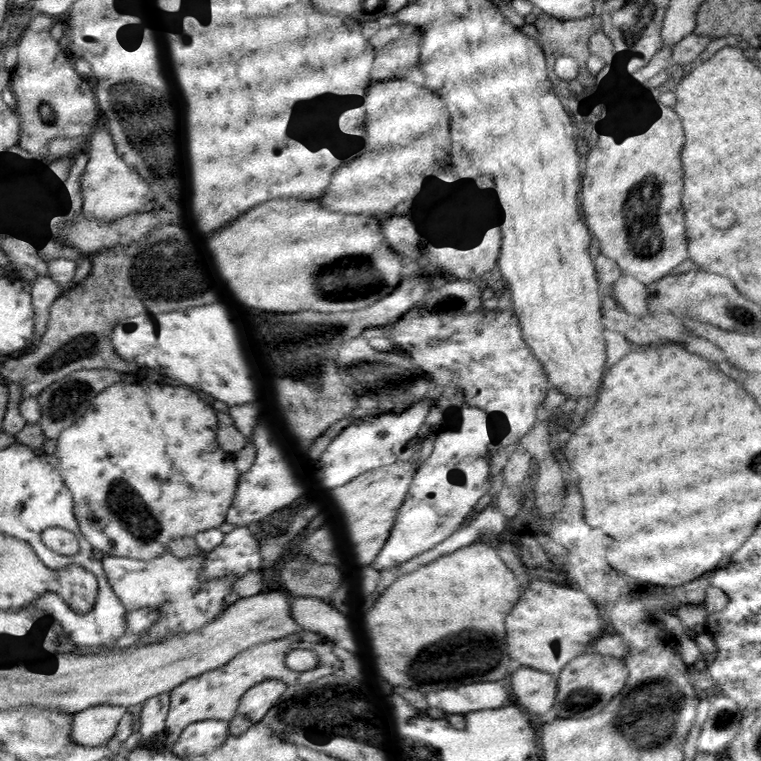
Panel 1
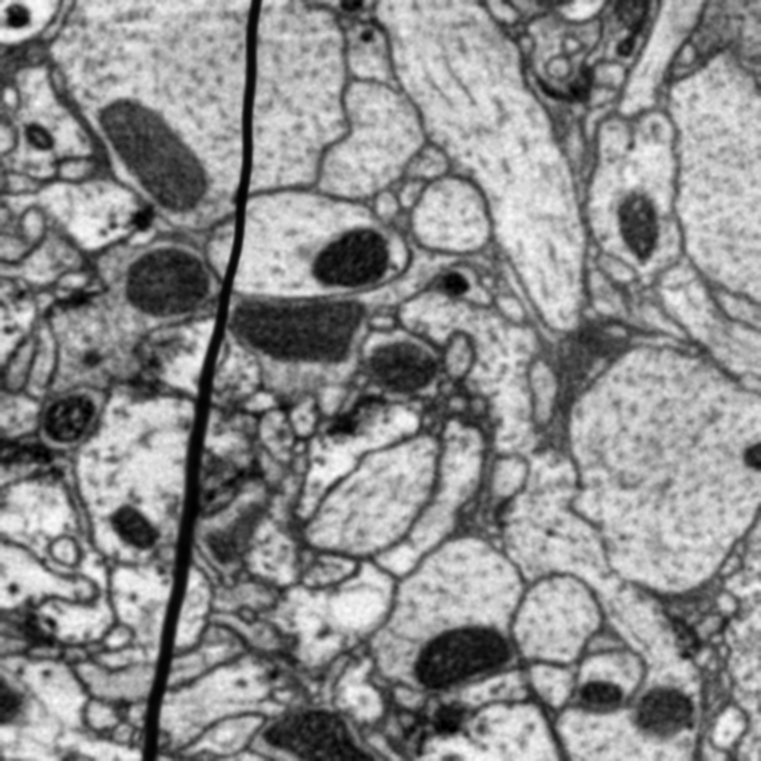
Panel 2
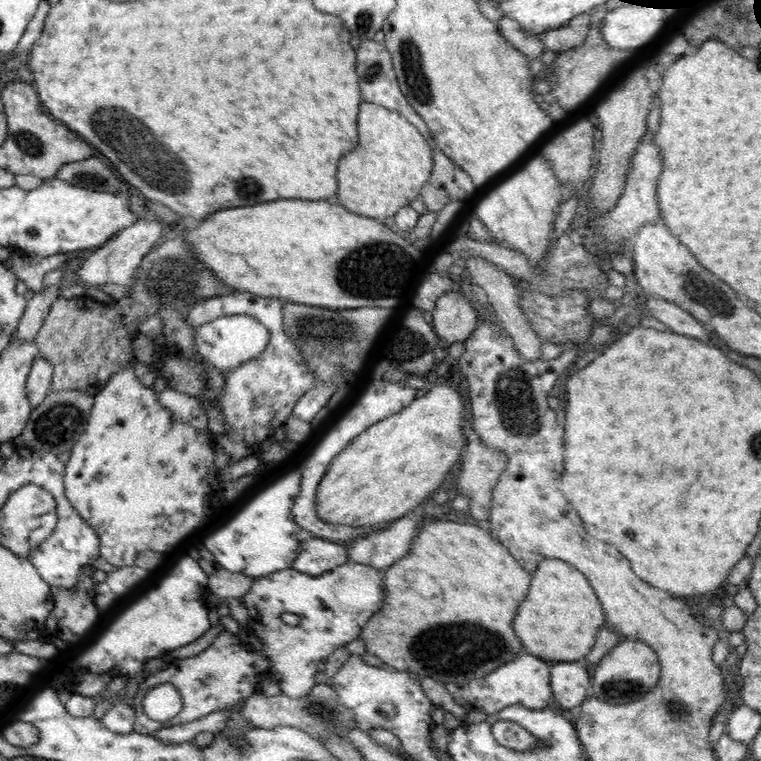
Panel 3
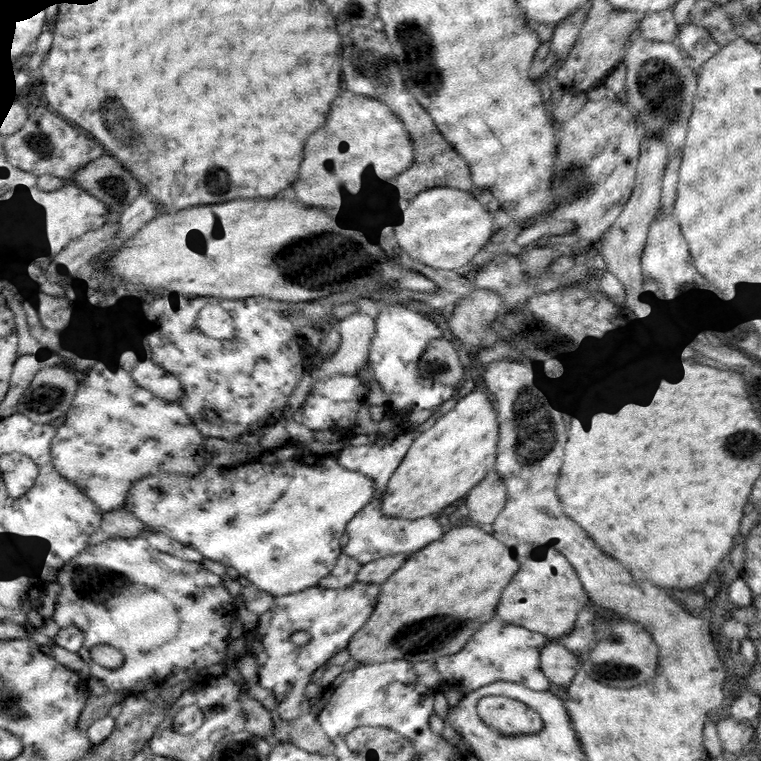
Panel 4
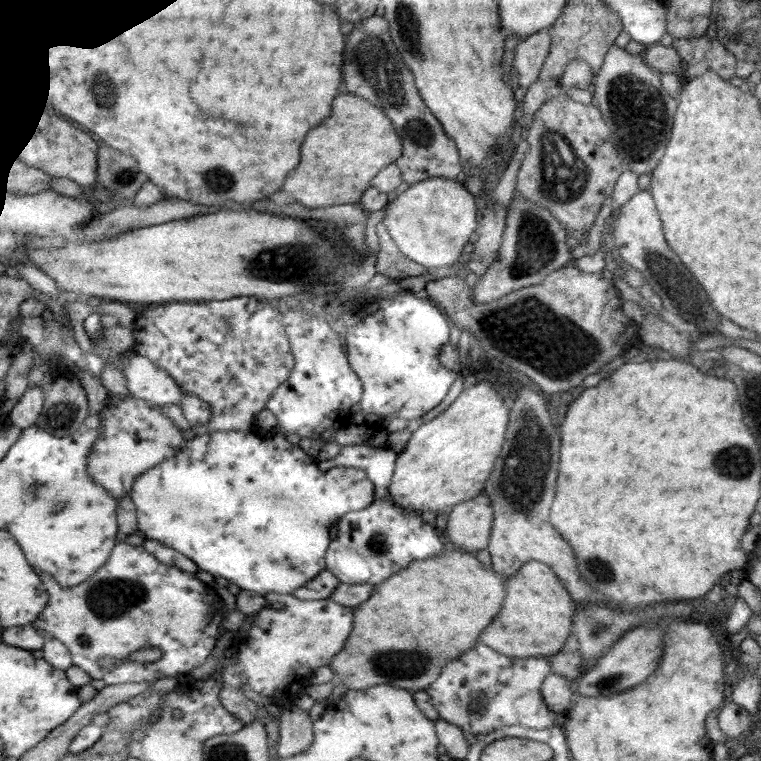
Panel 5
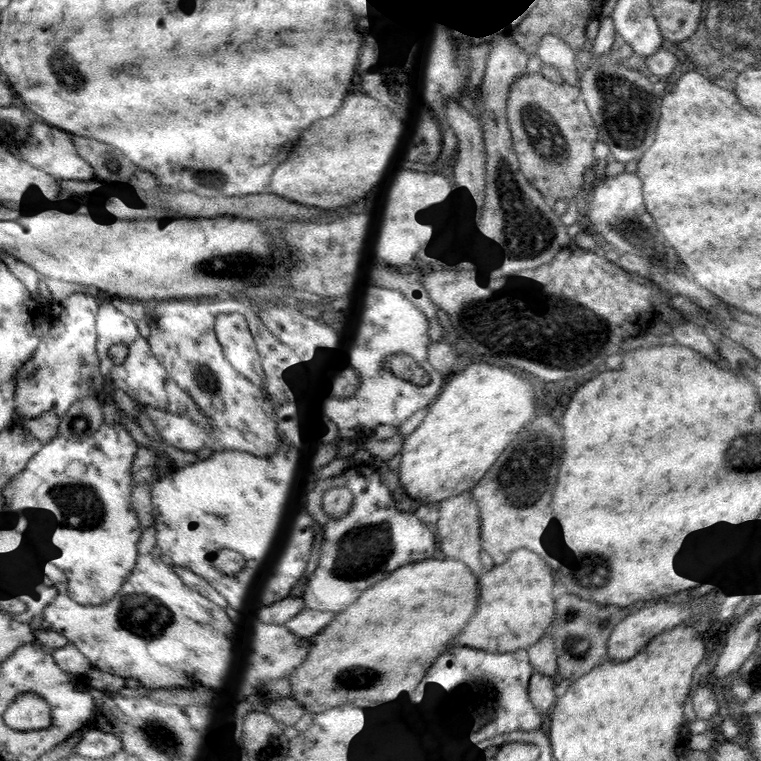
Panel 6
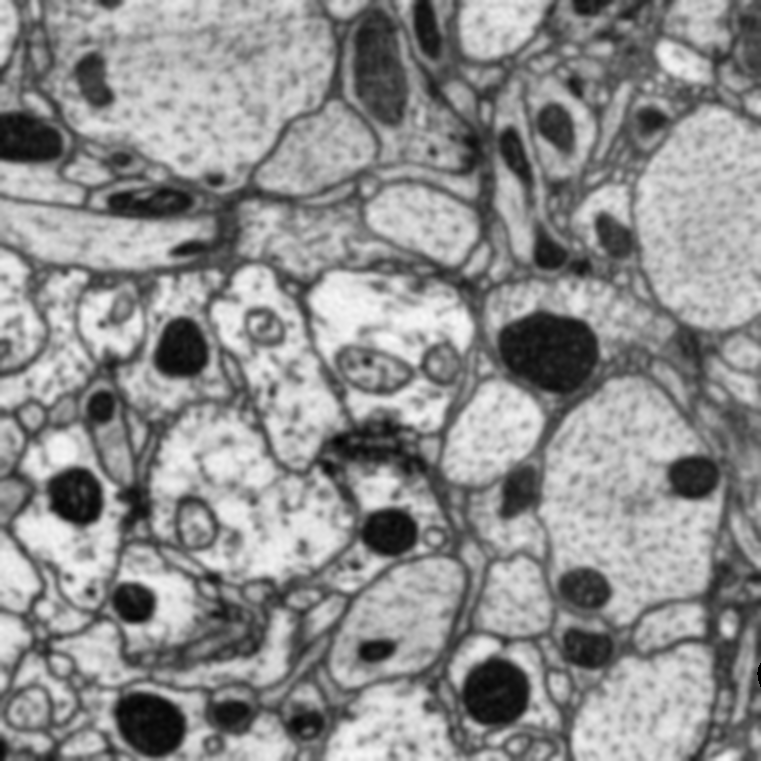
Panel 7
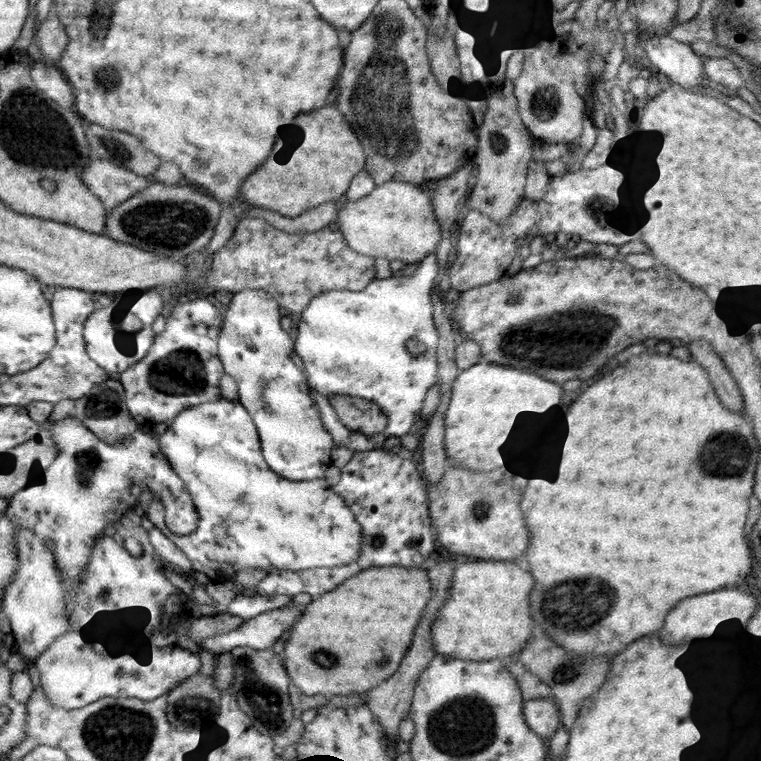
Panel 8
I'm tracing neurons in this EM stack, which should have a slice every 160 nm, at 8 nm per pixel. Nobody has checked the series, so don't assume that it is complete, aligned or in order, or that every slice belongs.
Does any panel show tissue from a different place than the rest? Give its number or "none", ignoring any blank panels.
none

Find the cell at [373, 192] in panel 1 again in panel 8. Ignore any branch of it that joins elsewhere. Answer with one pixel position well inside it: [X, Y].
[315, 158]

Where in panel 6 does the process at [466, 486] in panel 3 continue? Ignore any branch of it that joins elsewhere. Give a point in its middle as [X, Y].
[459, 523]

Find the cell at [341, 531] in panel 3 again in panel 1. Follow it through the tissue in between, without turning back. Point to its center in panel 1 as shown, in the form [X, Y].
[375, 441]

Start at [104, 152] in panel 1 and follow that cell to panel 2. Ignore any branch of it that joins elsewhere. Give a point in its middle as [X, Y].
[97, 212]

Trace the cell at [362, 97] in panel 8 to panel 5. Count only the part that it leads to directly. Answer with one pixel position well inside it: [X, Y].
[373, 69]

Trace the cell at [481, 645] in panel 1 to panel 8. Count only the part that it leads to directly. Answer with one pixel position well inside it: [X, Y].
[345, 641]

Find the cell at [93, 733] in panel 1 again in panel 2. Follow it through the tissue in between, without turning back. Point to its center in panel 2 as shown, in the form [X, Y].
[101, 715]

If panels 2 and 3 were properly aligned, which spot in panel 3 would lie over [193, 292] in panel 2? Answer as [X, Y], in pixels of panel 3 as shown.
[201, 286]

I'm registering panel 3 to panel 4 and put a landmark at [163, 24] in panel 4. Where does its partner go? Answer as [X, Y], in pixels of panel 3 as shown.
[164, 30]

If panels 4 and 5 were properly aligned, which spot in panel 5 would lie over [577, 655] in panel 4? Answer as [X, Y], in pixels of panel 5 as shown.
[575, 675]

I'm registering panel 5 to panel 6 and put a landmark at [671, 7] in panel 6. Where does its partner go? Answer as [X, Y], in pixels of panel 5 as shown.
[686, 10]

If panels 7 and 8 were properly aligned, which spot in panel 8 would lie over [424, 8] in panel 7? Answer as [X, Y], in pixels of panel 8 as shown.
[432, 9]

